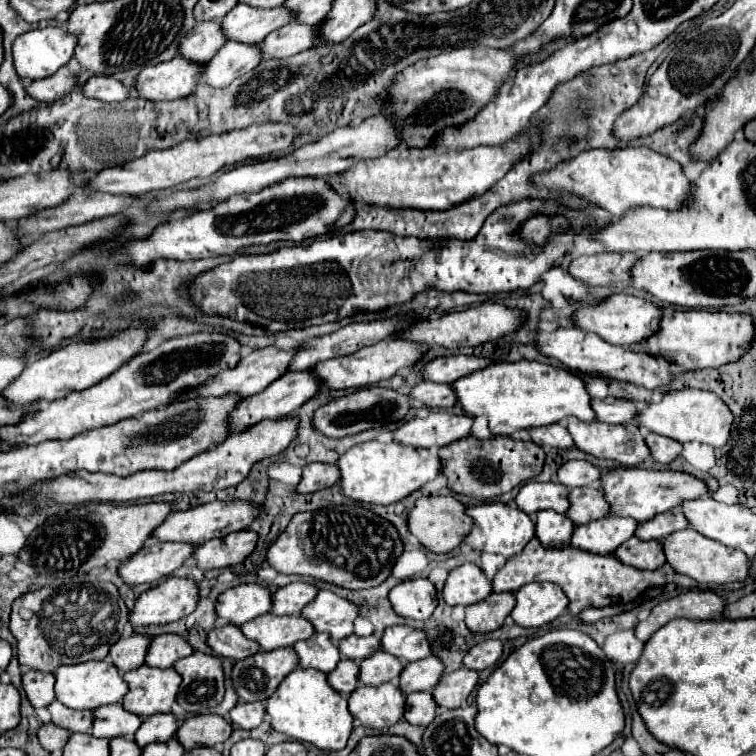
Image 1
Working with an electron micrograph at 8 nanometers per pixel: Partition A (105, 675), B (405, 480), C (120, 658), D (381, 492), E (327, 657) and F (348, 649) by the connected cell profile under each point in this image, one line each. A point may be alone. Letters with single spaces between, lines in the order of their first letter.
A
B D
C
E
F

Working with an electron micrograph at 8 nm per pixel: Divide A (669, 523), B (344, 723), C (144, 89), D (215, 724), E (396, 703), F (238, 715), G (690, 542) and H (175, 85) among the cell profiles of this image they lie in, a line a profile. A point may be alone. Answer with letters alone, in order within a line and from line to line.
A
B
C H
D
E
F
G

